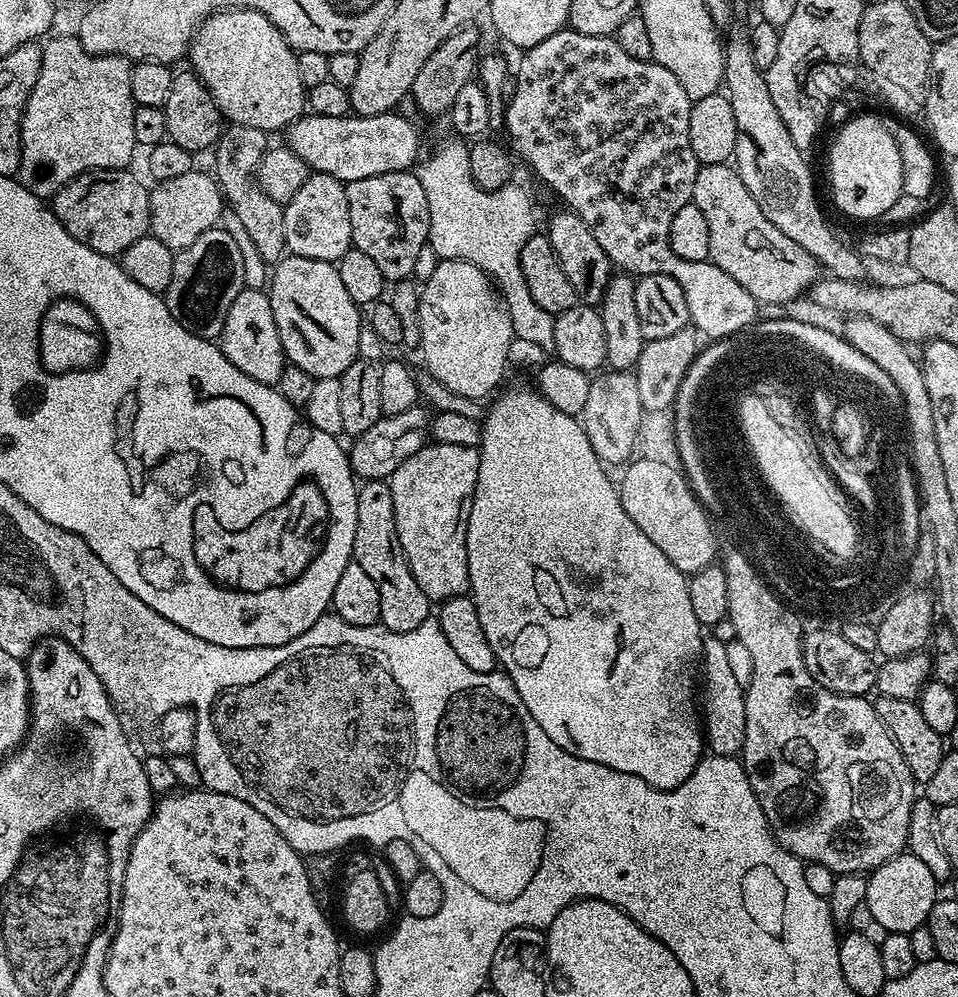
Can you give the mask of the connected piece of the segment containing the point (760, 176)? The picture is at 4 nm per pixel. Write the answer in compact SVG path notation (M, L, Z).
M733 27L727 33L724 45L724 82L726 95L730 106L734 109L734 122L738 122L738 142L736 143L736 154L734 157L734 167L736 173L742 178L746 190L754 194L754 202L758 202L758 207L762 209L762 214L786 234L786 238L791 238L793 242L798 242L806 254L810 254L816 259L817 265L824 268L825 273L831 274L837 280L859 280L863 281L865 261L859 251L854 250L844 240L836 237L834 229L828 225L828 220L824 217L824 212L820 209L820 204L816 201L816 184L812 181L812 172L808 169L808 164L804 161L805 153L798 146L794 146L794 138L790 138L790 130L786 130L786 122L782 122L774 102L770 98L770 90L766 86L764 69L754 62L754 54L750 46L748 37L749 29Z

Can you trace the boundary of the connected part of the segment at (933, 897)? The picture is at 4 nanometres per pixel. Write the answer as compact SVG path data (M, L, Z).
M911 854L895 856L878 866L867 877L868 885L864 904L874 914L874 919L889 932L913 932L927 921L930 910L938 899L938 881L919 858Z

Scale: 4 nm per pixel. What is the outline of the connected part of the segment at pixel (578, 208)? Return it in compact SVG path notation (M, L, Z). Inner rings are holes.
M571 30L550 34L550 38L538 42L521 56L524 57L520 60L520 69L517 72L515 69L514 72L516 99L507 101L508 113L504 116L504 128L508 131L509 141L507 140L507 143L510 145L511 151L519 159L521 156L536 171L537 178L542 183L549 184L568 203L565 205L580 216L582 222L586 222L586 226L590 226L590 234L594 234L598 246L602 246L602 250L606 250L613 265L621 273L633 278L649 276L650 274L666 274L670 278L674 278L674 282L678 282L678 286L682 286L682 294L686 297L691 327L695 328L701 337L712 336L710 338L713 341L719 341L734 335L736 332L745 331L758 316L758 302L750 294L750 290L746 290L746 286L738 286L738 282L734 282L734 278L730 278L730 274L726 274L726 270L722 270L711 260L678 258L678 254L674 254L674 250L670 246L670 222L674 222L674 214L678 214L678 210L682 210L682 206L692 203L694 178L698 167L694 150L690 150L690 110L694 101L688 97L686 90L682 90L682 86L678 86L678 78L674 78L674 74L670 74L670 70L666 70L660 64L630 58L630 54L626 54L626 50L622 50L622 46L618 46L618 42L613 37L578 34Z

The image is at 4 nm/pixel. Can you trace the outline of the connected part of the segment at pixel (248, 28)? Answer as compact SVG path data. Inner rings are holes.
M230 8L223 12L214 12L199 28L196 29L196 35L192 37L190 45L190 64L191 71L195 72L196 77L204 83L206 90L210 90L210 94L214 98L214 102L218 106L221 117L225 121L233 124L241 124L242 126L254 126L254 130L262 130L265 134L273 134L279 130L287 129L289 124L299 120L306 112L306 89L302 82L301 76L298 75L298 62L296 61L297 53L288 45L286 38L276 29L274 22L270 18L266 18L260 12L256 12L253 8Z

